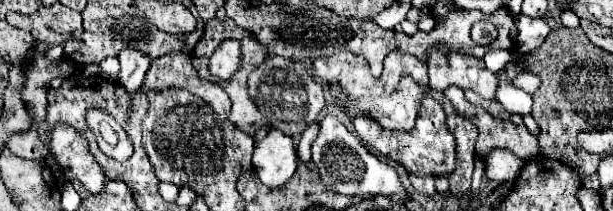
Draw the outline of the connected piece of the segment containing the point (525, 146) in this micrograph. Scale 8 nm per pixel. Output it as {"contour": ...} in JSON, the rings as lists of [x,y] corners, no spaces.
{"contour":[[[449,86],[443,94],[461,116],[469,118],[477,126],[479,136],[475,142],[475,152],[479,156],[485,158],[493,148],[509,148],[523,160],[537,156],[537,138],[523,124],[493,118],[485,108],[469,104],[463,90],[457,86]]]}

